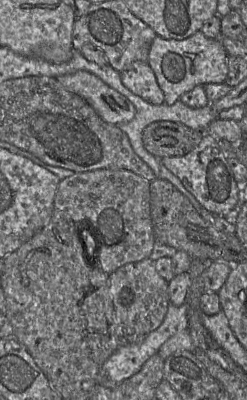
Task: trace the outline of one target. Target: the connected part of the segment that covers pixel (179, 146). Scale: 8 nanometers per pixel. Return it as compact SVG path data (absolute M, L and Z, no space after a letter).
M155 121L143 130L142 141L149 153L162 159L187 154L200 144L205 133L179 122Z

